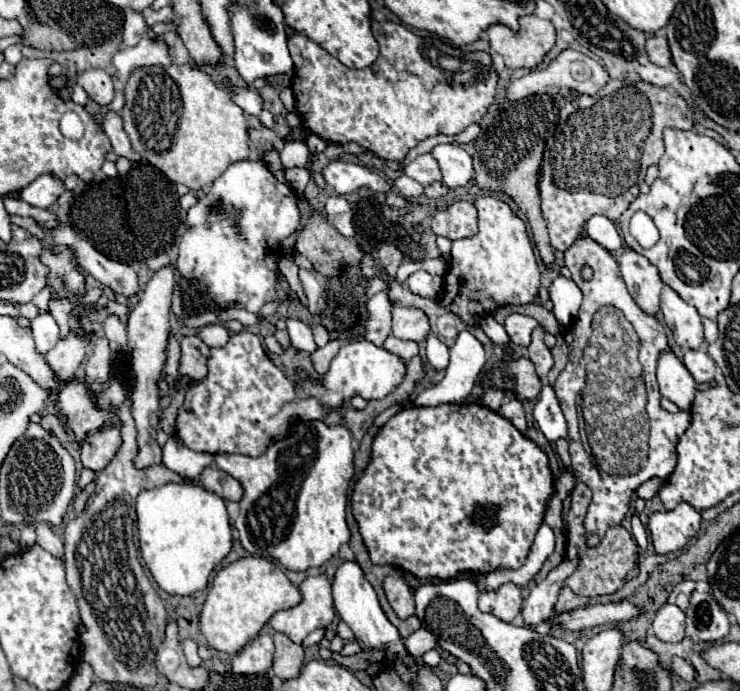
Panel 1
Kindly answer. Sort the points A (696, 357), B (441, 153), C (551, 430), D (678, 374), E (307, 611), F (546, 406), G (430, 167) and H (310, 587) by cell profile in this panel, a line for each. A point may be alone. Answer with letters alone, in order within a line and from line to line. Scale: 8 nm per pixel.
A
B
C F
D
E H
G

